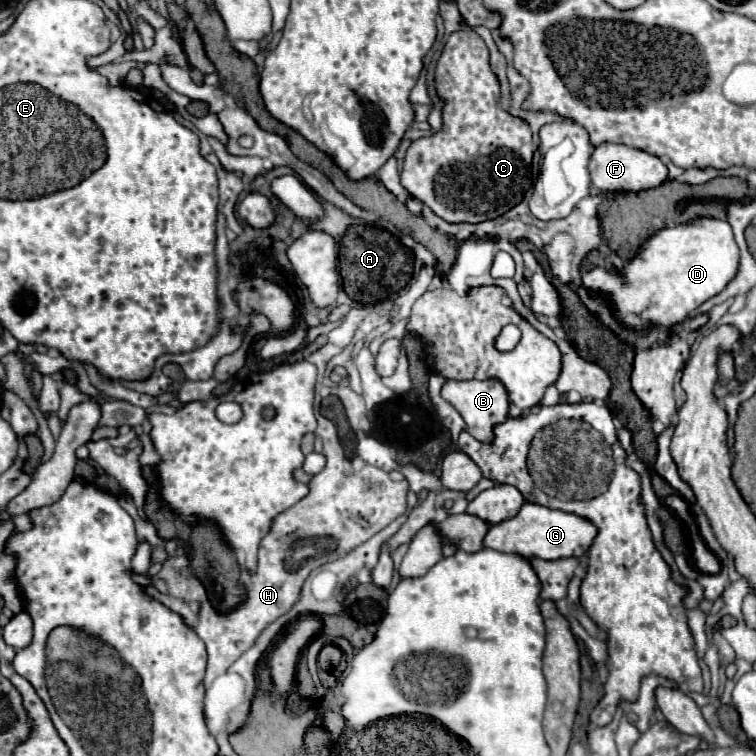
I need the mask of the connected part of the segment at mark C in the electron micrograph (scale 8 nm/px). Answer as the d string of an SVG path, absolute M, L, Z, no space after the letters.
M473 30L453 32L445 44L439 58L437 70L437 94L445 100L443 106L443 128L429 138L415 140L405 156L401 186L411 198L427 204L439 218L451 224L477 224L485 220L495 220L517 206L525 192L531 188L531 130L527 122L513 118L497 106L499 82L489 68L489 52L483 40Z

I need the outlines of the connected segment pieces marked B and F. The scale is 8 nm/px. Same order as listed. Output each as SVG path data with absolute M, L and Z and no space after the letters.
M489 378L489 380L447 380L441 388L441 396L457 408L457 412L463 416L469 434L477 438L479 442L491 442L493 440L493 426L501 424L507 418L509 412L509 400L507 390L501 386L501 382Z
M605 142L595 148L589 162L589 172L591 172L591 186L609 194L643 192L649 188L657 188L667 180L667 168L659 158L653 158L653 154L645 154L643 150L637 150L633 146L613 142Z

